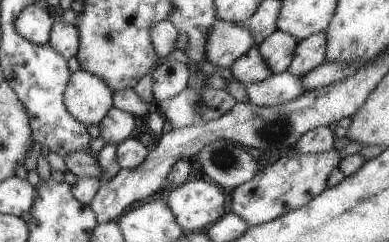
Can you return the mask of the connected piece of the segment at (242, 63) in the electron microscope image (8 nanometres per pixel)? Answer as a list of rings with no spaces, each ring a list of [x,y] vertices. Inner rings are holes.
[[[253,45],[251,49],[248,49],[229,69],[238,82],[246,86],[263,81],[274,74],[274,71],[270,71],[268,65],[264,63],[258,45]]]

